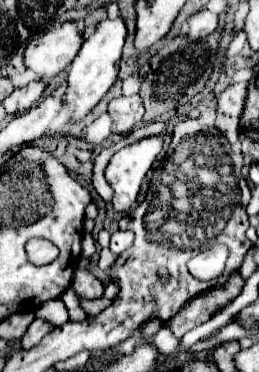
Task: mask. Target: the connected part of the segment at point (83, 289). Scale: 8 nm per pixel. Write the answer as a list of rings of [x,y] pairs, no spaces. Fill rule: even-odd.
[[[76,270],[74,280],[72,280],[72,288],[78,292],[78,296],[88,298],[88,300],[96,300],[104,294],[104,286],[90,270]]]

